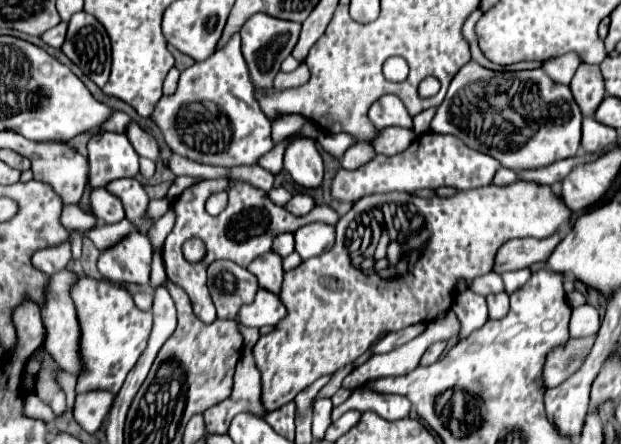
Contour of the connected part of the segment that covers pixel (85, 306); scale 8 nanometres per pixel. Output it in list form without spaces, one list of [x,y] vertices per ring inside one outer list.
[[[84,274],[74,284],[72,298],[82,328],[80,354],[84,360],[84,372],[78,376],[76,392],[98,388],[118,394],[126,374],[146,350],[146,342],[152,330],[152,314],[138,310],[132,302],[130,292],[126,292],[122,286],[114,286],[108,280],[94,280]]]

